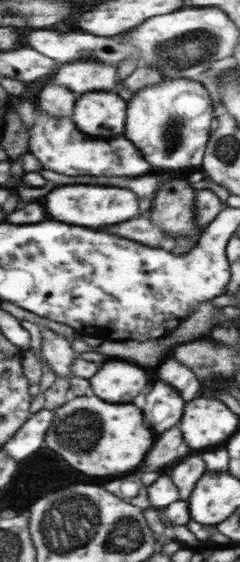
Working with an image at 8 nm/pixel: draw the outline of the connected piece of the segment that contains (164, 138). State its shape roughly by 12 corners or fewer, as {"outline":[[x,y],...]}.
{"outline":[[199,81],[128,102],[124,136],[153,166],[203,165],[217,110]]}

